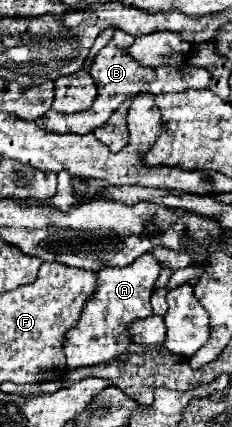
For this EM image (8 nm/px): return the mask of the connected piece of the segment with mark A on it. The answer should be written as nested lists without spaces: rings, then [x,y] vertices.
[[[148,253],[148,255],[140,255],[132,265],[124,269],[102,269],[98,273],[98,281],[92,297],[88,297],[76,327],[70,329],[64,339],[68,369],[106,363],[118,357],[120,353],[124,353],[132,345],[128,327],[132,325],[134,319],[152,315],[150,295],[156,289],[156,279],[160,275],[160,269],[162,269],[160,263],[154,259],[152,253]]]

